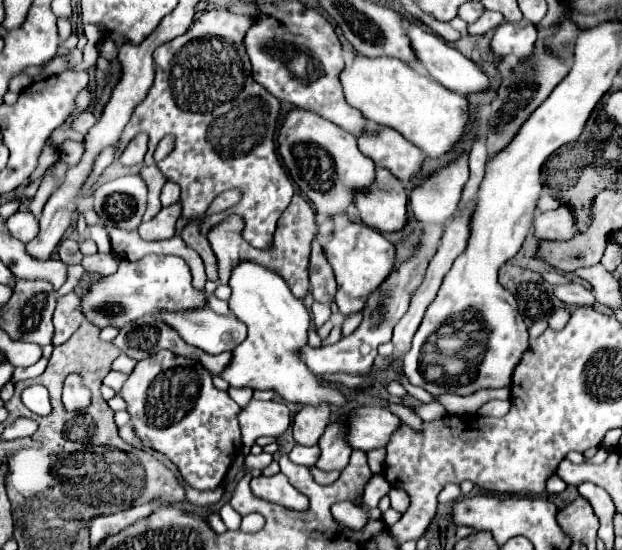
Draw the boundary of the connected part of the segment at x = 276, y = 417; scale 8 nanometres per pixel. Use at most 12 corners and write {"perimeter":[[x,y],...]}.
{"perimeter":[[252,399],[242,409],[242,453],[260,435],[280,437],[292,417],[284,401]]}

